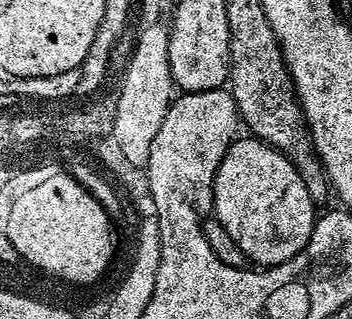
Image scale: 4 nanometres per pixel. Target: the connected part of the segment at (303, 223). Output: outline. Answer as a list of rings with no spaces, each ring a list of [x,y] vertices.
[[[242,138],[235,139],[231,144],[228,154],[224,154],[224,158],[218,167],[218,173],[214,175],[214,207],[212,209],[213,215],[221,222],[224,229],[235,240],[236,246],[243,251],[245,259],[252,262],[255,260],[255,265],[258,266],[273,266],[275,264],[282,264],[286,260],[291,260],[294,255],[300,250],[304,250],[304,246],[308,242],[308,238],[314,229],[314,222],[316,219],[316,206],[312,202],[312,198],[308,198],[308,190],[304,186],[304,182],[300,182],[300,174],[296,174],[296,170],[292,166],[292,162],[288,162],[286,156],[280,155],[275,148],[257,138]]]

